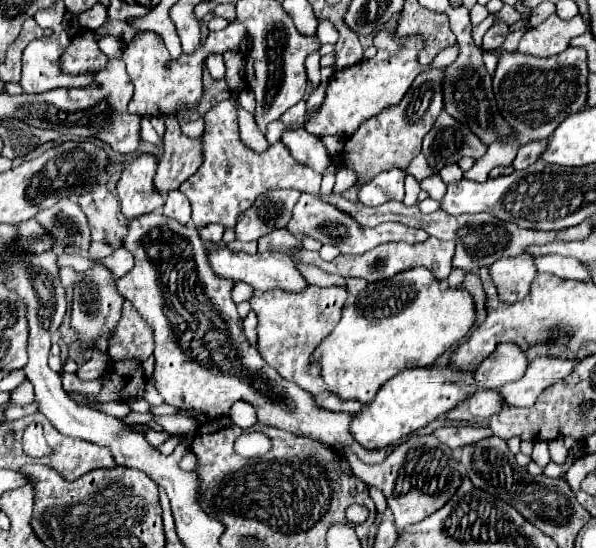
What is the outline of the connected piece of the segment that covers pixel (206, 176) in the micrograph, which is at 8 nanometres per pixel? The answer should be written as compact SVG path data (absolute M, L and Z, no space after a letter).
M231 100L215 104L205 114L203 140L203 164L199 170L181 184L181 192L189 198L193 206L193 224L205 226L211 222L233 228L237 216L251 206L251 202L271 190L271 188L295 188L299 192L311 192L319 196L321 174L313 172L309 166L295 162L283 142L271 144L265 152L253 152L239 140L237 114Z

